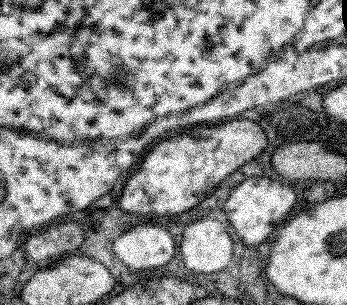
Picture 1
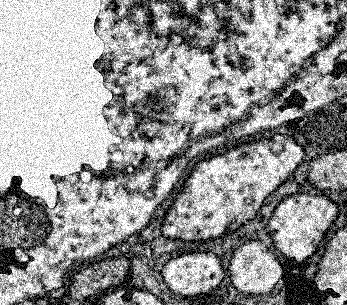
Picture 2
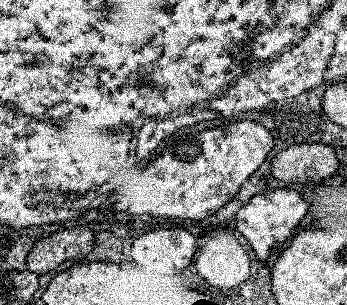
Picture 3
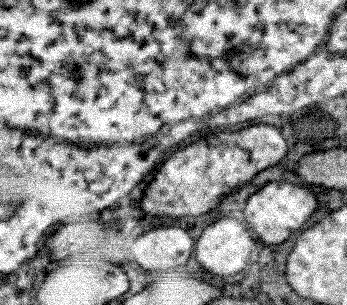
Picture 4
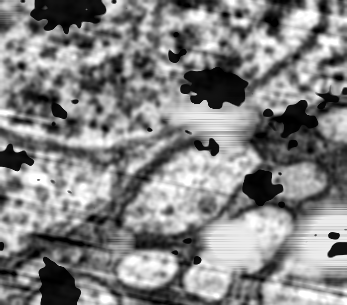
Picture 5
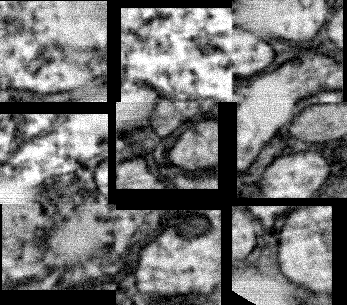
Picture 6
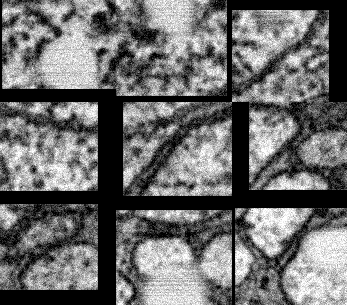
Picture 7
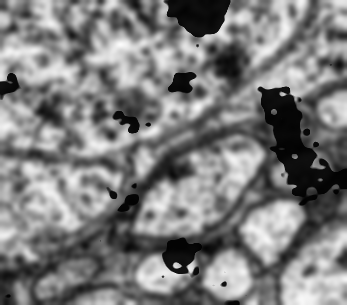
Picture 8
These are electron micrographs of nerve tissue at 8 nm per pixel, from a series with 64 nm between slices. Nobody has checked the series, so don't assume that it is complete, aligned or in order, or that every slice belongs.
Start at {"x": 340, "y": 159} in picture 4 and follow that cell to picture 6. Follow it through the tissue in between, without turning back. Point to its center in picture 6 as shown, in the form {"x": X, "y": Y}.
{"x": 327, "y": 121}

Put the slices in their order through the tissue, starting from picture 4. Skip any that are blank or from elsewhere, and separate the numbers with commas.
4, 1, 2, 7, 5, 8, 3, 6

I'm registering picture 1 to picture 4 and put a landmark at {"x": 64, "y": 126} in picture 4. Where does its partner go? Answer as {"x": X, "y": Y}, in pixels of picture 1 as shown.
{"x": 44, "y": 126}

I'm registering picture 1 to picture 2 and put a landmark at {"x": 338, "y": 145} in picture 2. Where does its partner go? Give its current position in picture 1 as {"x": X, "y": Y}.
{"x": 300, "y": 133}

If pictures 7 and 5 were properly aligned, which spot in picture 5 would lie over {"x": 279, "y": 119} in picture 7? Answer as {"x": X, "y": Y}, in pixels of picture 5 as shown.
{"x": 247, "y": 151}

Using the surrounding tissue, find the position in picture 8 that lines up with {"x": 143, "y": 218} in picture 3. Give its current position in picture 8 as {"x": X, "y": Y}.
{"x": 143, "y": 241}

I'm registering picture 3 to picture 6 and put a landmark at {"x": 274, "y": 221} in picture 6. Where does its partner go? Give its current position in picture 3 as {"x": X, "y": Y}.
{"x": 269, "y": 254}

